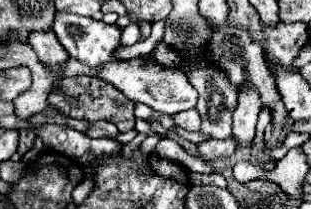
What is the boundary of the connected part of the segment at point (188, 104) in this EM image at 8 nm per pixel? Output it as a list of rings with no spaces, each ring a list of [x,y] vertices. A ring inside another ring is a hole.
[[[131,59],[131,61],[117,61],[109,63],[105,71],[101,71],[101,79],[109,81],[115,85],[119,91],[123,91],[131,101],[141,101],[165,115],[173,115],[185,109],[193,109],[197,105],[197,91],[189,83],[187,75],[183,71],[147,71],[141,63],[141,59]]]

